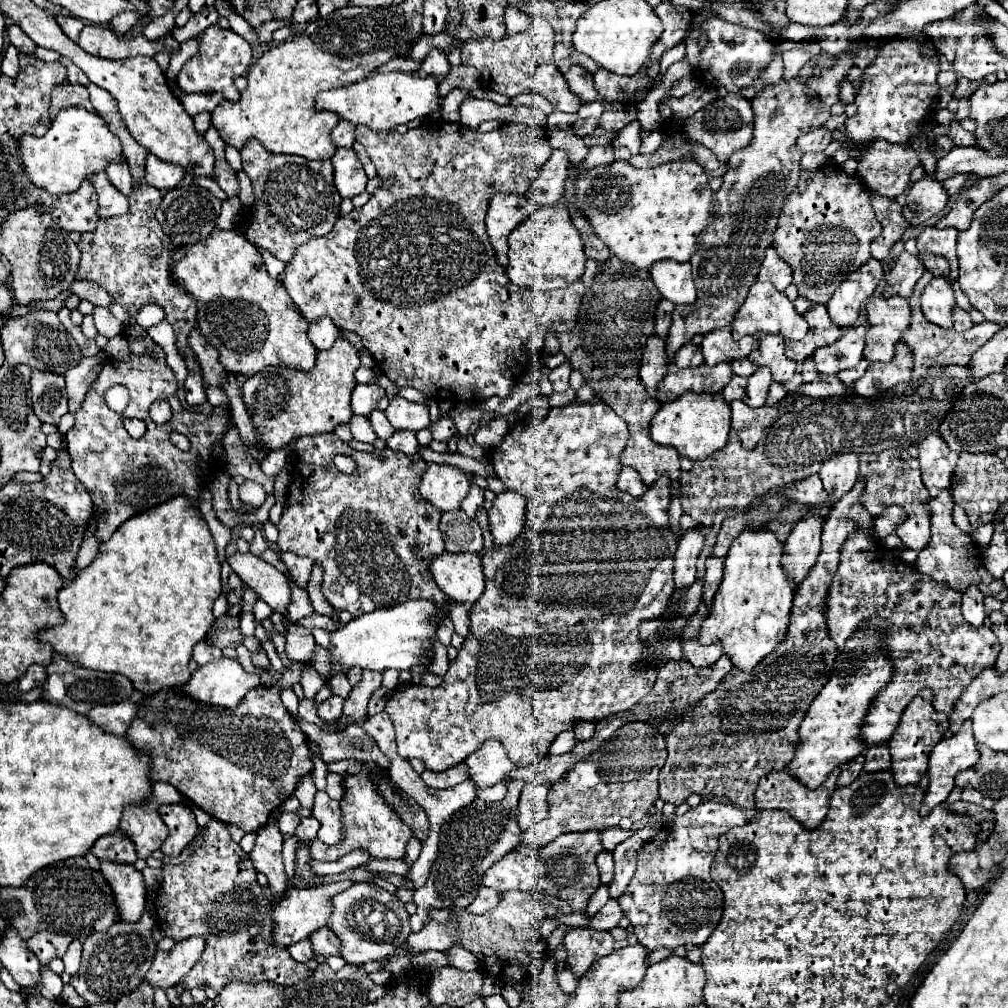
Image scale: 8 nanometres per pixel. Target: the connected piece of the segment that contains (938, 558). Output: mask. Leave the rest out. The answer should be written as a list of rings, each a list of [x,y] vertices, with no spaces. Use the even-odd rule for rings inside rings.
[[[941,490],[941,494],[933,500],[929,500],[929,506],[931,506],[931,542],[925,550],[919,552],[917,556],[917,570],[921,574],[927,574],[931,578],[935,578],[937,582],[945,582],[949,586],[953,586],[953,590],[957,592],[965,592],[971,584],[977,584],[981,586],[981,592],[983,596],[999,596],[1001,592],[1005,592],[1003,588],[1003,582],[993,578],[987,568],[975,568],[975,562],[977,562],[977,544],[971,540],[969,534],[961,532],[955,522],[953,522],[953,516],[951,516],[951,510],[953,510],[953,498],[949,494],[949,490]]]

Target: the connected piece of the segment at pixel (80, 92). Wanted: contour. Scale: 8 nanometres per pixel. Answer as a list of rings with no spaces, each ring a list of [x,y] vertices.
[[[63,82],[63,84],[55,86],[53,88],[53,98],[51,98],[51,108],[49,108],[51,118],[55,118],[57,112],[67,108],[67,106],[83,106],[87,110],[93,110],[93,106],[89,102],[87,88],[81,86],[81,84],[69,84],[69,82]]]

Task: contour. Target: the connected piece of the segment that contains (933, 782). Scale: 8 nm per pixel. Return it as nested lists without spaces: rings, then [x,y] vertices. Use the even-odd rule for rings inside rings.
[[[967,720],[957,734],[941,740],[929,754],[929,788],[925,792],[919,814],[927,816],[931,808],[943,804],[955,788],[955,774],[975,766],[979,750]]]

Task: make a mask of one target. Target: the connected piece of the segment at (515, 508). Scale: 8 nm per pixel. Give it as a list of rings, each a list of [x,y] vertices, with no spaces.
[[[513,492],[497,494],[489,510],[489,530],[493,534],[493,544],[507,546],[515,542],[515,538],[523,530],[523,516],[525,516],[525,496]]]

